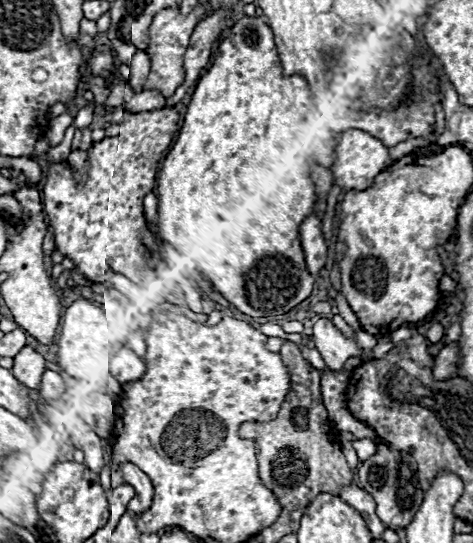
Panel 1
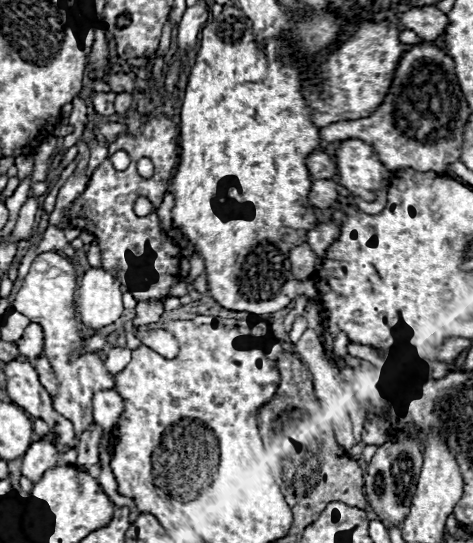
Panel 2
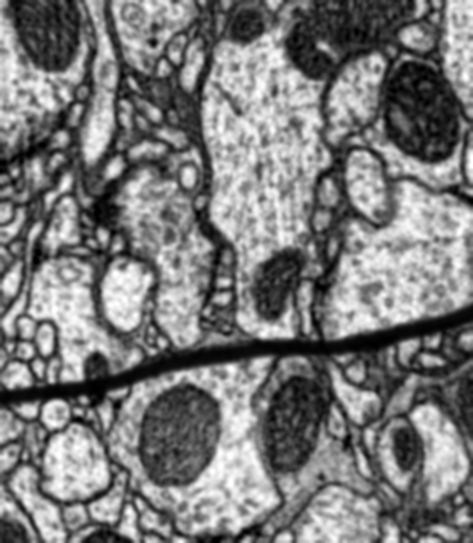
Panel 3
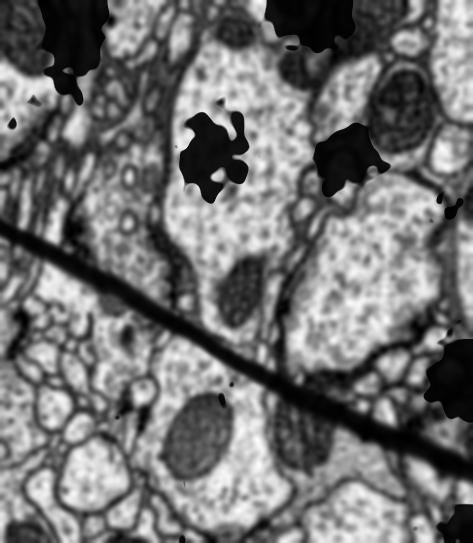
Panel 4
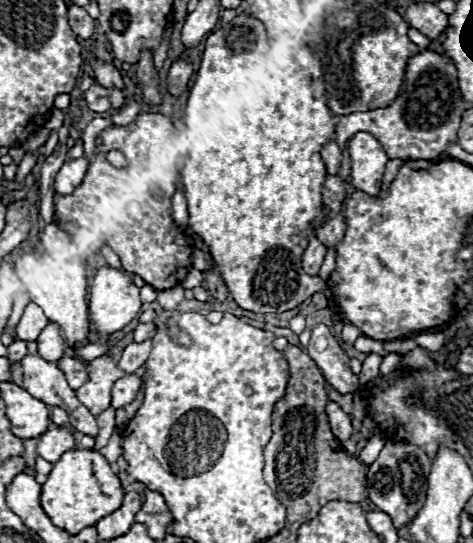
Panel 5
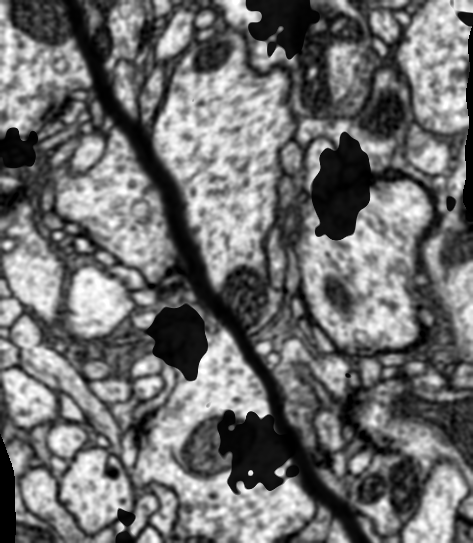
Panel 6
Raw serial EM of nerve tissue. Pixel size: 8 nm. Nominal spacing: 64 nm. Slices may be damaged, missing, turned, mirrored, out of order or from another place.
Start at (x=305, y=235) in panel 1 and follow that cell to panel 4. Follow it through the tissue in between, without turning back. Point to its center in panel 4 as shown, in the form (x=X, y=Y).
(x=271, y=297)

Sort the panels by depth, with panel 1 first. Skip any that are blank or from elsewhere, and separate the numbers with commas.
1, 6, 5, 2, 4, 3

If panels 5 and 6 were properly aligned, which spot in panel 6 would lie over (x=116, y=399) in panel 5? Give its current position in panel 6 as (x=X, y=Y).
(x=133, y=400)

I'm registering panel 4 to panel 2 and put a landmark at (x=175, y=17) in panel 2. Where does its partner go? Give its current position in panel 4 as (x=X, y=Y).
(x=167, y=15)

